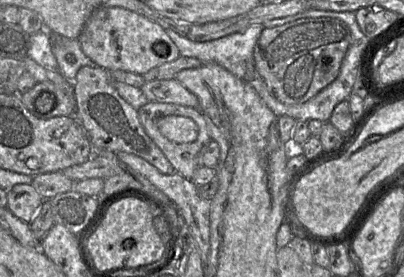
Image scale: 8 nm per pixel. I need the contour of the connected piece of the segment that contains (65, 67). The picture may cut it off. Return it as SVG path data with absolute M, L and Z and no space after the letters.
M44 24L41 31L50 34L52 52L58 62L58 71L67 80L74 81L78 70L84 66L97 66L93 60L84 54L78 39L53 34Z

